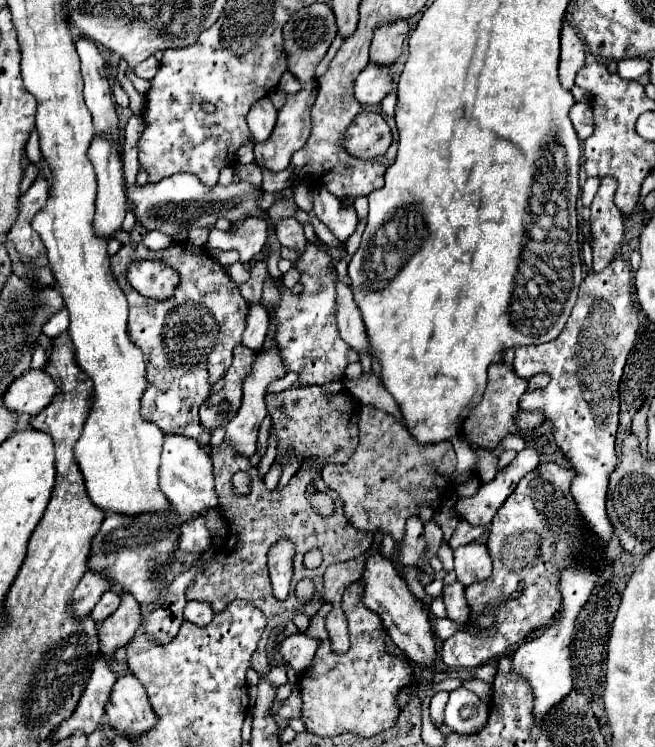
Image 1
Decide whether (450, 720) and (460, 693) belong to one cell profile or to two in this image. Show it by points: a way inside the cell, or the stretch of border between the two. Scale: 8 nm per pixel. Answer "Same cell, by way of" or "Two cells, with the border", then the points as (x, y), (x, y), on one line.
Same cell, by way of (453, 706)

